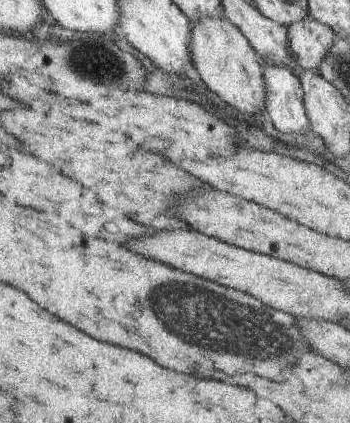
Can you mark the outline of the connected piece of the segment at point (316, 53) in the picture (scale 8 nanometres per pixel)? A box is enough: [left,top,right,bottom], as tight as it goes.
[288,18,333,70]

